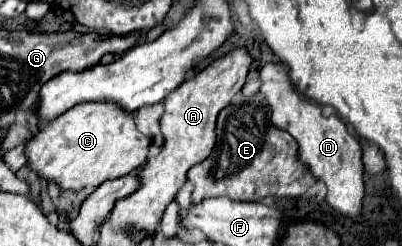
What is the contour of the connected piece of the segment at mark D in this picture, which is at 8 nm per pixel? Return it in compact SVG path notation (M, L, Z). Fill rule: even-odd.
M266 64L260 70L262 88L260 92L266 96L272 108L272 122L292 134L300 146L300 160L308 166L308 170L318 178L324 180L328 186L326 202L344 216L358 216L364 198L364 182L362 182L362 150L360 142L348 134L346 124L336 116L324 116L318 104L312 104L300 98L294 92L294 86L288 78L288 72L280 64Z

